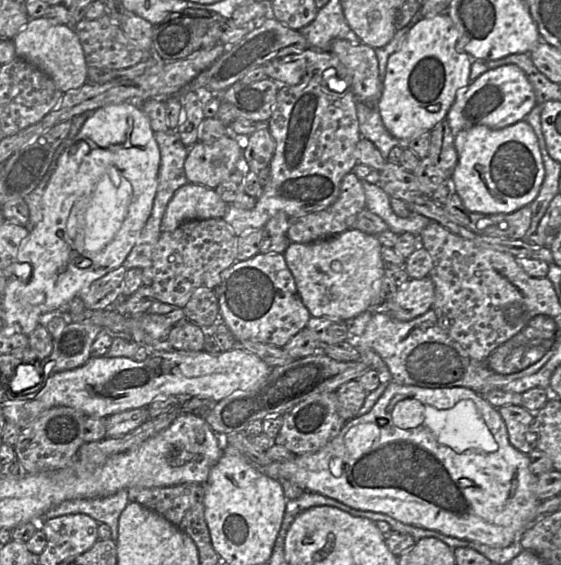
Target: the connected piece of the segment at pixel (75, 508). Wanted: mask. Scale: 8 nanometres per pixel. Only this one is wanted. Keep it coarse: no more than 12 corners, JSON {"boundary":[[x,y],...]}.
{"boundary":[[126,488],[106,497],[65,500],[38,521],[87,514],[107,524],[117,542],[119,517],[129,501]]}

